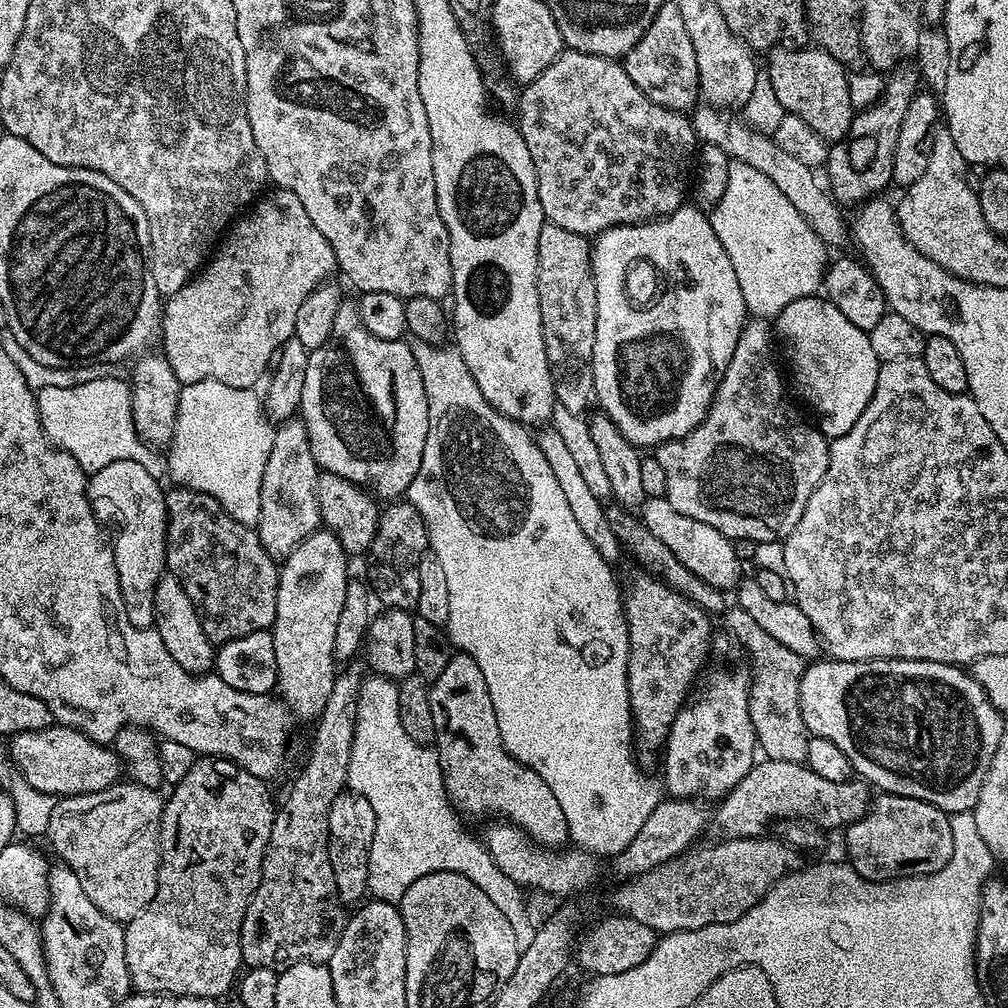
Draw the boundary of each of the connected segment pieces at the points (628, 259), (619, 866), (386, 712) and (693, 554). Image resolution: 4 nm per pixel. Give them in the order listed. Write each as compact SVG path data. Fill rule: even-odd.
M695 206L679 208L669 216L646 224L623 224L617 228L607 228L605 232L595 237L591 250L592 277L598 298L598 322L594 330L594 358L592 359L594 400L599 411L608 415L610 422L614 422L618 430L622 430L622 434L629 442L641 450L652 450L665 444L667 440L677 440L690 434L706 418L716 388L720 384L720 378L738 346L738 338L746 323L742 290L738 287L734 266L730 266L730 258L726 250L722 250L722 242L718 242L718 234L714 234L711 219Z
M664 798L646 818L643 826L638 826L638 834L630 838L630 842L617 856L611 857L610 864L614 871L620 875L621 881L631 880L646 874L666 862L677 859L689 851L697 843L696 840L703 834L704 828L710 824L709 805L695 800L678 800ZM696 840L696 841L695 841Z
M383 678L375 682L377 684L366 682L360 688L359 711L356 713L354 742L350 746L347 782L347 787L351 791L357 796L366 798L366 802L370 802L376 819L374 842L370 846L368 859L368 892L377 900L399 905L402 894L406 894L406 890L410 890L410 885L418 882L418 878L426 878L426 874L435 872L462 874L470 878L470 882L474 882L474 886L478 886L478 890L482 890L482 894L486 894L486 898L490 898L490 902L494 902L498 910L502 910L506 922L510 922L510 927L514 929L514 938L518 941L520 949L530 946L537 925L532 924L532 916L524 905L525 893L519 884L515 884L509 876L502 874L502 870L498 870L494 858L483 843L477 837L475 840L470 833L464 832L463 826L460 825L461 817L457 809L452 807L448 792L444 788L439 752L435 747L414 742L414 738L410 738L410 734L406 734L406 729L402 726L402 718L398 714L399 683Z
M649 496L645 499L638 512L639 519L644 522L646 529L662 543L690 570L690 574L698 574L702 582L721 590L732 590L742 579L742 562L738 554L734 554L734 543L722 535L714 526L706 526L706 522L698 522L698 518L690 518L686 514L678 514L674 506L663 496Z

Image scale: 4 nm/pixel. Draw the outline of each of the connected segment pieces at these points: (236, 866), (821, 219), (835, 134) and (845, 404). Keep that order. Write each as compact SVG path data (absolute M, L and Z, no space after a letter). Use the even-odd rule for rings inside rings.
M200 758L197 759L194 766L190 766L190 774L186 774L186 778L182 778L182 782L178 782L171 789L172 797L167 797L164 806L164 817L160 820L160 869L158 870L158 890L154 894L154 898L150 902L150 906L146 906L146 910L142 910L142 914L138 914L138 918L127 921L124 924L124 941L126 942L126 966L130 970L130 978L132 979L132 987L137 993L141 992L155 992L157 994L163 994L165 996L206 996L209 998L224 998L224 995L228 991L233 991L234 985L237 983L238 977L242 972L242 946L240 945L240 931L242 930L242 918L246 914L248 904L252 901L252 895L254 890L258 886L260 881L260 875L262 874L262 862L264 861L264 855L266 854L266 846L270 842L270 830L274 826L274 818L276 817L277 805L272 804L272 796L268 793L268 788L261 777L250 774L244 768L234 763L233 760L225 760L223 758Z
M709 104L699 105L692 114L693 128L697 139L704 144L718 146L718 150L726 153L729 161L746 162L746 166L754 166L754 170L766 174L786 198L794 205L794 210L806 218L810 230L818 234L818 238L829 249L839 244L849 243L850 224L840 211L841 205L826 191L825 185L816 181L817 173L806 162L798 162L798 158L786 154L782 146L771 136L753 130L743 119L732 118L733 113L727 109L715 108Z
M777 46L767 53L770 83L785 113L803 118L823 140L841 140L850 130L854 109L850 102L849 73L826 50Z
M817 294L798 298L798 302L790 302L786 310L778 313L774 317L774 336L779 343L780 340L784 343L784 352L788 355L788 364L792 367L792 376L796 379L801 398L820 415L820 433L831 442L850 431L854 422L862 418L862 410L870 406L870 398L874 398L874 386L878 386L878 370L882 362L874 354L874 346L870 346L868 333L854 326L854 322L849 322L838 306Z

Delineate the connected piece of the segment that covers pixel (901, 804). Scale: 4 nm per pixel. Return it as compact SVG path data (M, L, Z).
M887 794L877 797L867 814L847 825L843 833L848 847L846 860L852 869L867 880L901 880L903 876L929 876L942 870L956 852L949 813L918 798Z

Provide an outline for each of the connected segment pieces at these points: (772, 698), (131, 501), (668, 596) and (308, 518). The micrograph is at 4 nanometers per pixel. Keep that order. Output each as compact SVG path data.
M732 606L723 613L723 631L737 640L744 648L748 663L752 665L752 688L748 691L750 722L754 722L754 734L759 751L767 759L778 762L804 764L809 730L802 722L800 683L806 667L805 657L794 654L775 638L770 638L746 610Z
M133 460L110 462L110 466L102 466L102 470L91 473L87 482L88 501L96 519L109 525L116 524L112 553L126 618L136 628L153 627L156 622L154 590L166 572L168 511L164 501L165 489L160 489L161 481L152 476L144 464Z
M642 575L633 578L623 597L628 623L628 693L639 743L659 749L708 663L714 629L709 613L654 575Z
M293 418L275 425L270 446L270 458L266 458L266 470L262 470L262 510L259 514L259 524L255 525L266 554L270 554L277 562L284 561L287 556L294 554L296 547L301 544L311 532L321 527L316 483L321 469L314 462L314 454L310 450L310 438L306 434L303 420Z

